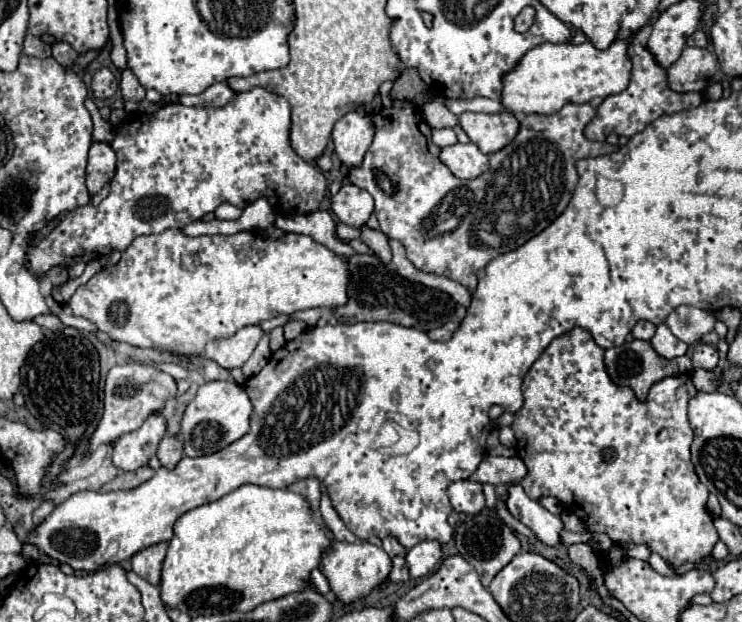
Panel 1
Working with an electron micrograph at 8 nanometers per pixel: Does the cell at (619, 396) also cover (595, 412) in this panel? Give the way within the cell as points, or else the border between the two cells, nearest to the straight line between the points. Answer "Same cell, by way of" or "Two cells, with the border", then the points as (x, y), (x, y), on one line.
Same cell, by way of (608, 406)

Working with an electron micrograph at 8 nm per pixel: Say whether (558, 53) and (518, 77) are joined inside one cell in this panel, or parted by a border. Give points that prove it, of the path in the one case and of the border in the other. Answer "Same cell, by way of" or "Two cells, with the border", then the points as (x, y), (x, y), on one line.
Same cell, by way of (533, 60)

